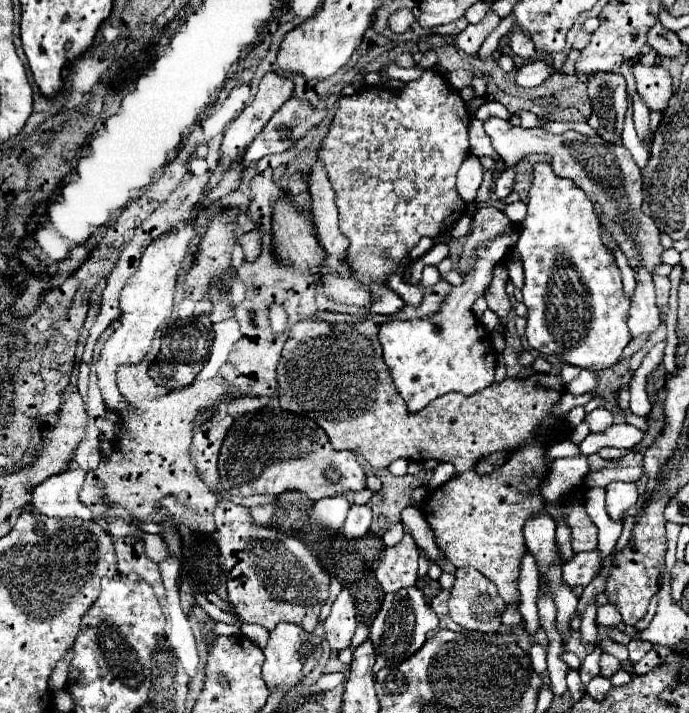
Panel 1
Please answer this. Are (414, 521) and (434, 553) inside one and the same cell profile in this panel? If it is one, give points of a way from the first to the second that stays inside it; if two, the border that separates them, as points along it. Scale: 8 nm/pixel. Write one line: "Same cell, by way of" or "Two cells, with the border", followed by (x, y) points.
Same cell, by way of (424, 537)

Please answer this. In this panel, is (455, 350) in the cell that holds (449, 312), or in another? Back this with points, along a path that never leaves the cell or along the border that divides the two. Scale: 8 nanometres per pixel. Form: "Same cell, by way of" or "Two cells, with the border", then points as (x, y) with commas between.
Same cell, by way of (455, 331)

